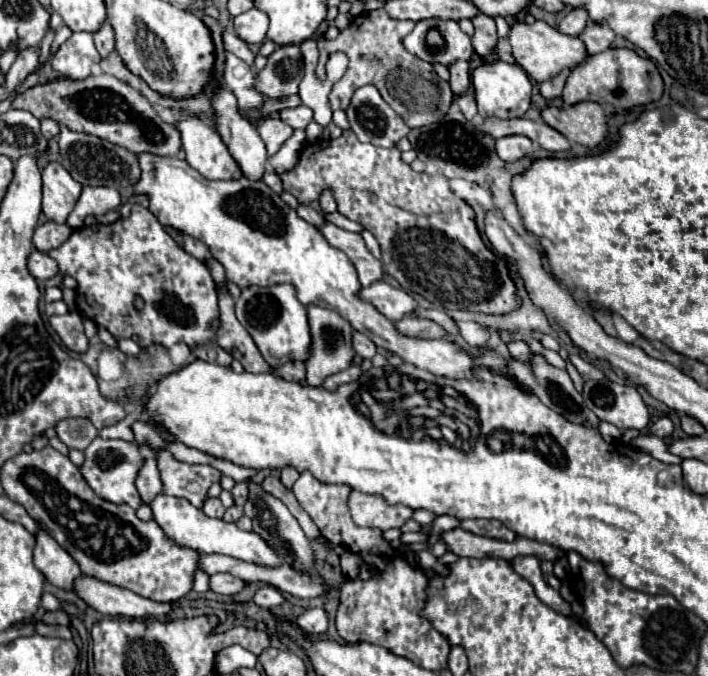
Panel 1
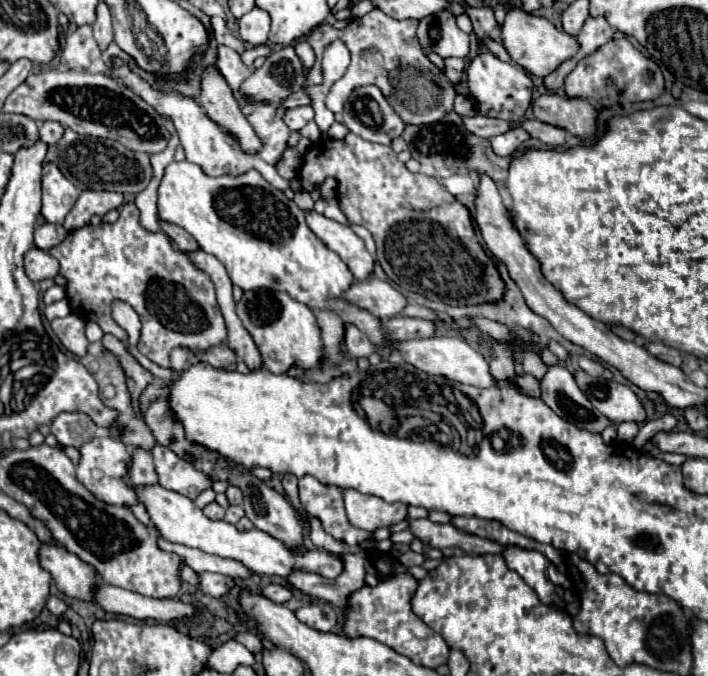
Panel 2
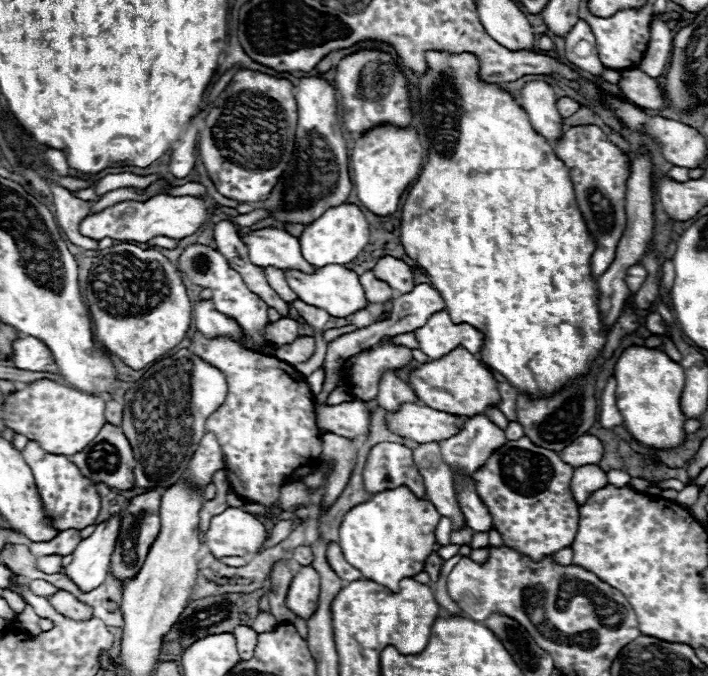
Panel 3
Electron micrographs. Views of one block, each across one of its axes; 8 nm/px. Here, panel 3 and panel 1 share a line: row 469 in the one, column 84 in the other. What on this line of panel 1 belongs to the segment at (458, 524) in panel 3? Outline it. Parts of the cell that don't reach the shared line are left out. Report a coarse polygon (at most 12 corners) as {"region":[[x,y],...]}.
{"region":[[86,418],[56,424],[58,438],[76,450],[98,436]]}

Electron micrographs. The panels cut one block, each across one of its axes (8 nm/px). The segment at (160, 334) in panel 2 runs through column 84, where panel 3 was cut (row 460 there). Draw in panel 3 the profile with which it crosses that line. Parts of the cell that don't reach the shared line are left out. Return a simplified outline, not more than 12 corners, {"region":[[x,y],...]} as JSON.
{"region":[[194,332],[228,378],[206,420],[232,490],[276,518],[318,470],[314,394],[294,366]]}

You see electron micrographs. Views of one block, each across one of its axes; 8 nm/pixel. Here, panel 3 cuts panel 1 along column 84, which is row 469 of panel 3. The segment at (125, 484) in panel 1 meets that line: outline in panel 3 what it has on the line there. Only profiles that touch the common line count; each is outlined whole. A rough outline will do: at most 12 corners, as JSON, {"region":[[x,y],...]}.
{"region":[[486,416],[466,420],[462,432],[440,442],[450,470],[468,478],[506,444]]}

